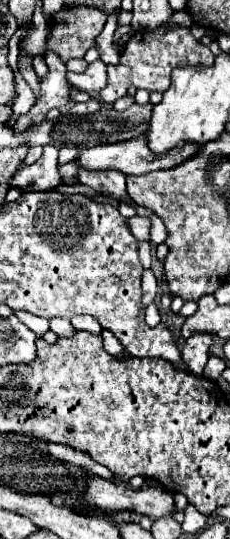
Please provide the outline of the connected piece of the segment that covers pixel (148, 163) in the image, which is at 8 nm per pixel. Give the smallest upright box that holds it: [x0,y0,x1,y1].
[77,137,201,175]

